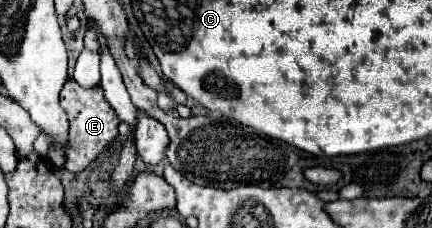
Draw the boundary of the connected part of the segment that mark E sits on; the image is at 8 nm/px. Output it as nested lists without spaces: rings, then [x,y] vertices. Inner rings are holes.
[[[68,79],[64,83],[62,91],[60,91],[60,103],[62,103],[62,109],[68,115],[68,121],[70,121],[68,141],[66,141],[66,147],[64,147],[66,169],[72,171],[72,173],[80,173],[80,171],[88,169],[98,157],[112,150],[112,145],[119,135],[118,125],[120,120],[106,101],[106,97],[102,95],[100,85],[92,87],[92,89],[84,89],[74,79]]]

